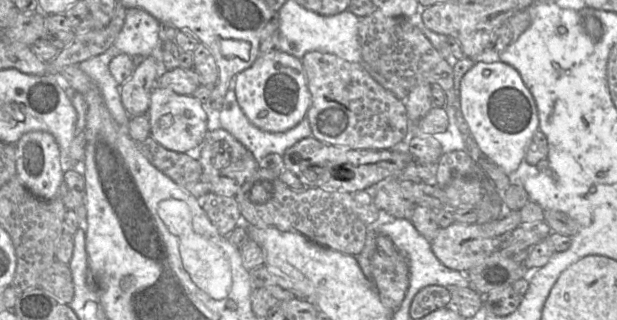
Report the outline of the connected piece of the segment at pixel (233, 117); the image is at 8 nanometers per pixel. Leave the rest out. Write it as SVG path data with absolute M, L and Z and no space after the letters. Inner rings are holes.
M234 89L227 91L216 119L252 153L257 162L270 153L282 155L301 139L312 136L307 118L285 132L268 132L254 126L240 108Z

